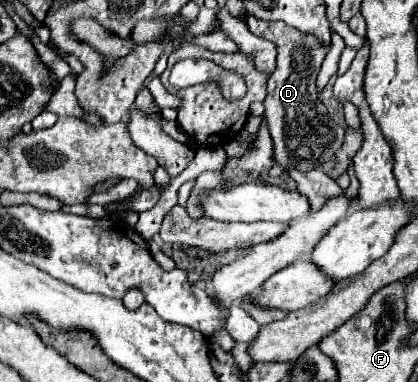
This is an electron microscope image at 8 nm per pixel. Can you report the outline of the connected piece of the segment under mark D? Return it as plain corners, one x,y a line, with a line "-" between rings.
249,16
247,26
253,34
271,40
277,46
277,70
267,82
265,116
275,142
275,162
289,172
291,168
309,172
325,162
323,154
331,148
335,154
345,142
345,130
327,114
325,104
319,100
317,74
329,48
321,48
317,38
289,28
285,22
265,22

